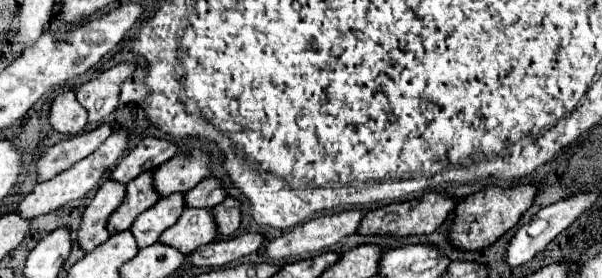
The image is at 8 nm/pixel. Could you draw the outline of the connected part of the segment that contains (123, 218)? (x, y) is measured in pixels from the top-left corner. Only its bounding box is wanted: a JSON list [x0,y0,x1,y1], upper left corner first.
[106,173,160,235]

